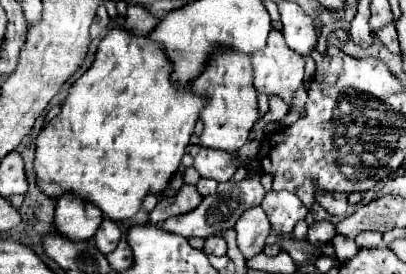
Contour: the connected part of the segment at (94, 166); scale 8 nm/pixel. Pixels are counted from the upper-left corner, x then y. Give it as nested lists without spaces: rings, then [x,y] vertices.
[[[124,26],[110,28],[108,34],[104,36],[104,40],[100,42],[98,50],[96,50],[96,58],[92,62],[92,66],[70,86],[70,92],[68,92],[68,96],[66,96],[66,100],[62,104],[60,114],[56,118],[52,118],[42,128],[42,132],[36,138],[34,170],[36,170],[38,186],[42,188],[42,192],[48,194],[48,196],[52,196],[52,198],[62,196],[64,192],[76,192],[76,194],[88,198],[90,202],[94,202],[104,212],[104,216],[108,216],[110,220],[126,220],[126,218],[132,218],[140,210],[140,202],[142,202],[142,198],[146,194],[162,192],[168,186],[168,180],[172,178],[172,174],[178,170],[180,158],[184,156],[184,148],[190,142],[190,136],[194,132],[194,124],[198,122],[198,114],[202,112],[202,106],[206,106],[206,98],[198,98],[198,94],[192,92],[192,86],[190,84],[186,84],[186,86],[180,88],[176,82],[172,82],[172,68],[174,68],[174,64],[170,66],[170,58],[166,54],[166,48],[162,44],[150,40],[150,36],[134,34],[128,28],[124,28]]]

